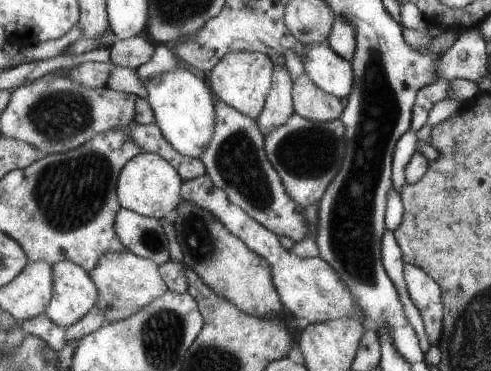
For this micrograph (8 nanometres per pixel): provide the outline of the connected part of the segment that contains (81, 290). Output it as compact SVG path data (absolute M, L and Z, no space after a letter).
M60 261L54 267L55 295L47 313L67 329L91 311L98 300L99 289L83 265Z

